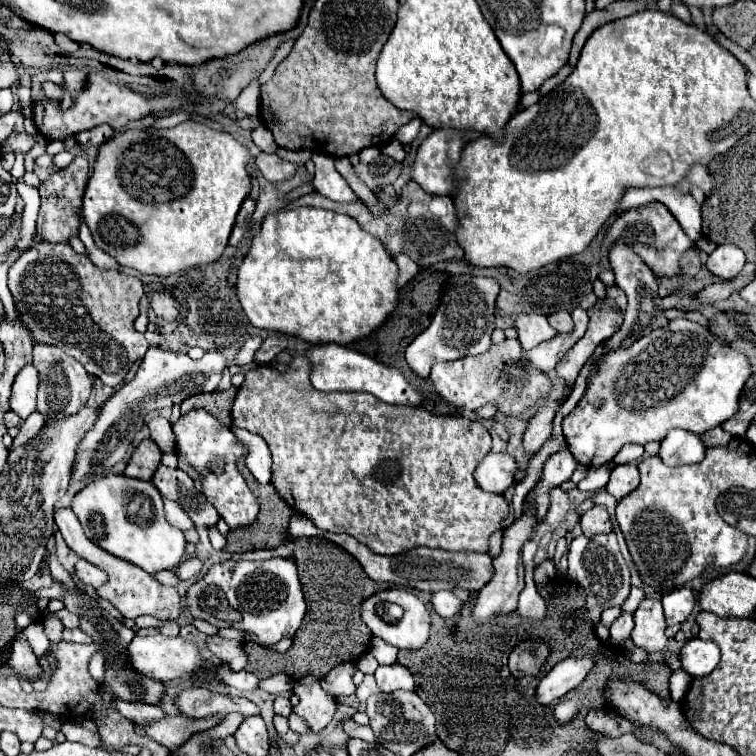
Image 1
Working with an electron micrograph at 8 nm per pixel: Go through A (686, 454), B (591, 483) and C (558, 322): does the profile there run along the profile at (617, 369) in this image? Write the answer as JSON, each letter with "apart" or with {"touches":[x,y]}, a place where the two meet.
{"A":{"touches":[683,429]},"B":{"touches":[600,466]},"C":"apart"}

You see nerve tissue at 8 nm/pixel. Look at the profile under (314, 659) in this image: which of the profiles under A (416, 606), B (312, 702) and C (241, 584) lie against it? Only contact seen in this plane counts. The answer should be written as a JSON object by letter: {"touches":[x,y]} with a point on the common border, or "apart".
{"A":{"touches":[360,607]},"B":{"touches":[308,675]},"C":{"touches":[303,595]}}

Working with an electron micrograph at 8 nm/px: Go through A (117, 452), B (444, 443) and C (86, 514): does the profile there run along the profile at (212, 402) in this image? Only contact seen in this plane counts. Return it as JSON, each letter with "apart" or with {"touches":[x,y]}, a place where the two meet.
{"A":{"touches":[197,394]},"B":{"touches":[231,408]},"C":"apart"}

